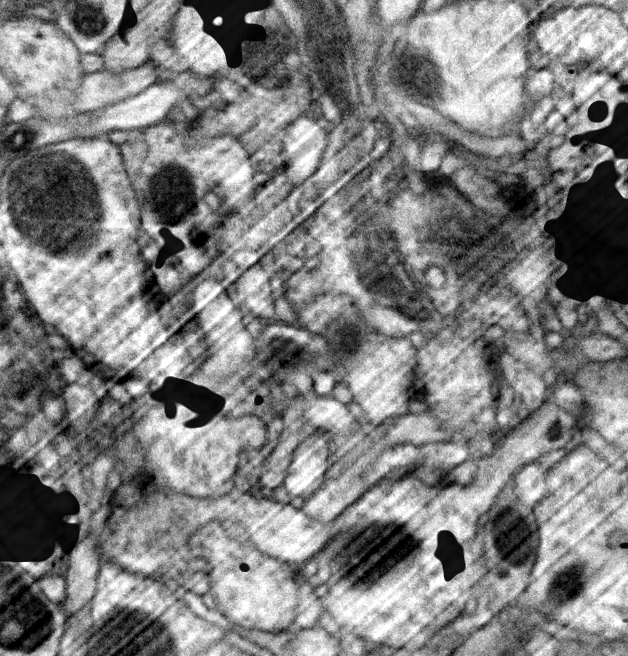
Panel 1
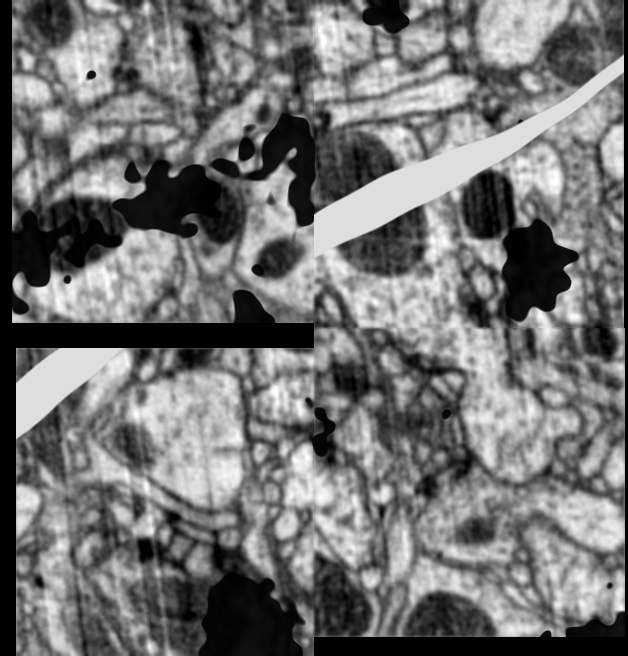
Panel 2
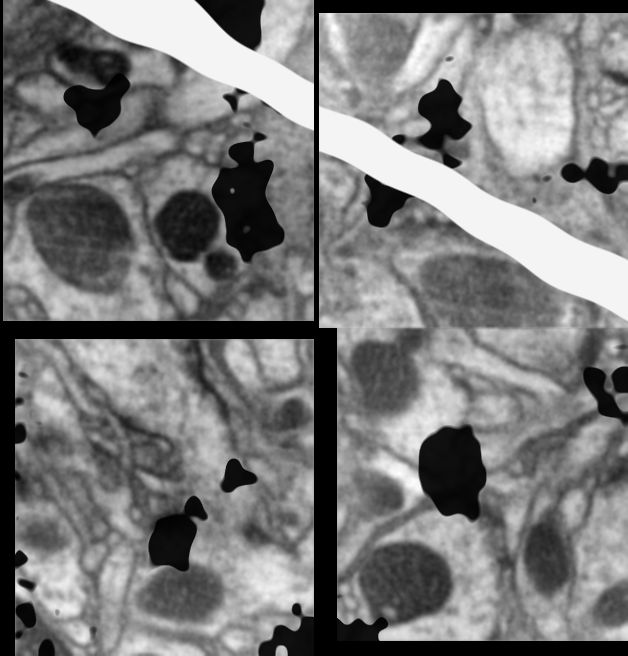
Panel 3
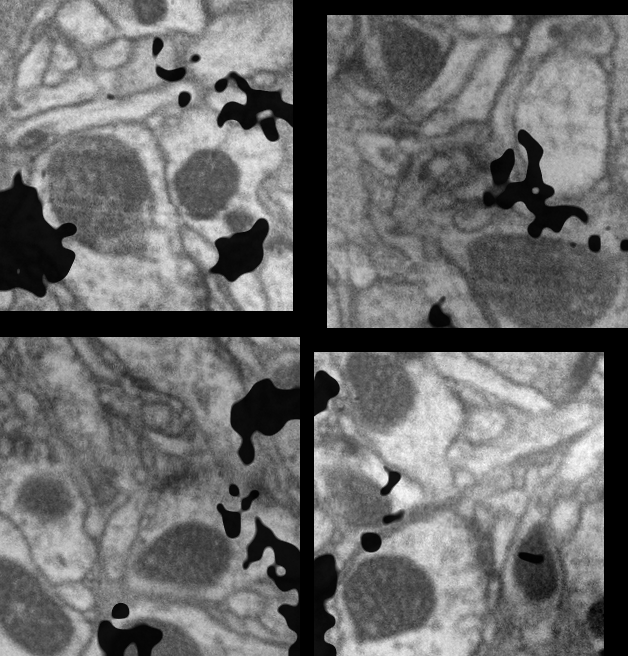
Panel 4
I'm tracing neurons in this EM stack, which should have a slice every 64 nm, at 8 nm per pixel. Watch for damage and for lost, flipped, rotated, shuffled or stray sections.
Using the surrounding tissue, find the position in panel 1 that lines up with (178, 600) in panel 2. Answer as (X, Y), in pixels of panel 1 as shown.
(460, 227)

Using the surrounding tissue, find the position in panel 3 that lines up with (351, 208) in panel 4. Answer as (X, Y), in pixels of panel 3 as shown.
(297, 212)

